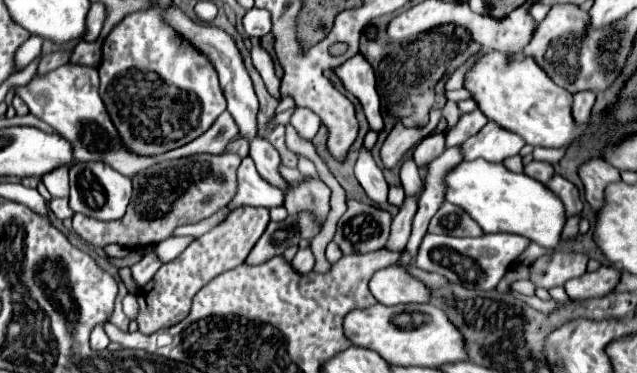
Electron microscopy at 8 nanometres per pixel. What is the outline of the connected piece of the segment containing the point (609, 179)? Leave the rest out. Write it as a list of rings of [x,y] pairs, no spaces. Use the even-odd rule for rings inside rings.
[[[588,160],[580,166],[580,178],[584,182],[586,200],[598,212],[604,208],[604,192],[612,182],[620,182],[620,170],[604,160]]]

